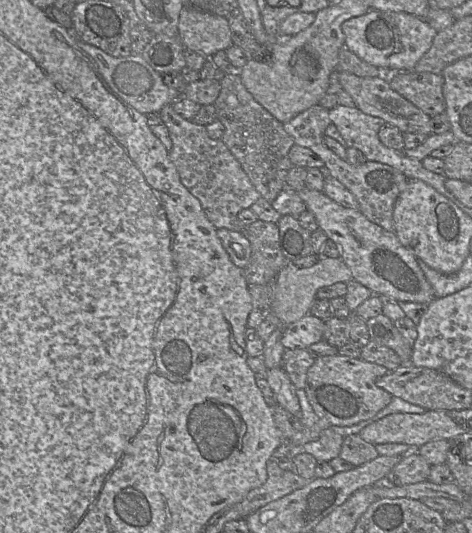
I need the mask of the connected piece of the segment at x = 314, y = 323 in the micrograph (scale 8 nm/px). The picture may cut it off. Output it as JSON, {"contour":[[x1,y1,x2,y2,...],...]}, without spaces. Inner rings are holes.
{"contour":[[307,314,300,320,284,326,281,339,286,350,307,349,323,340,325,321]]}

